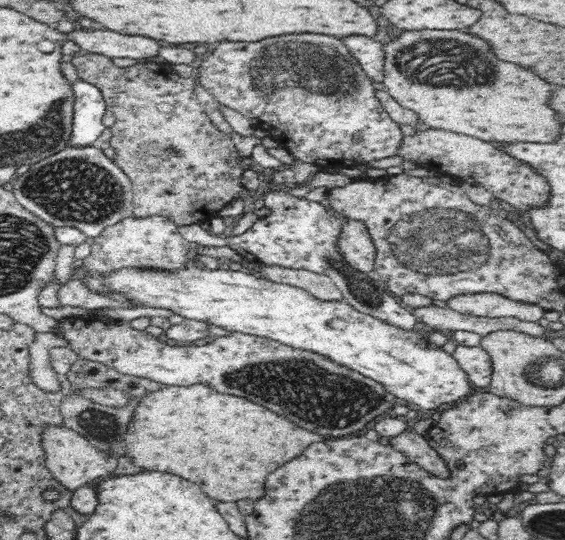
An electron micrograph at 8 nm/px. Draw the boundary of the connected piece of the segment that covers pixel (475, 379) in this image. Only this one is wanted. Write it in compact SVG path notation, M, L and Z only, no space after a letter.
M458 346L452 357L461 371L465 372L469 384L473 384L477 389L487 390L490 387L490 359L481 347Z

